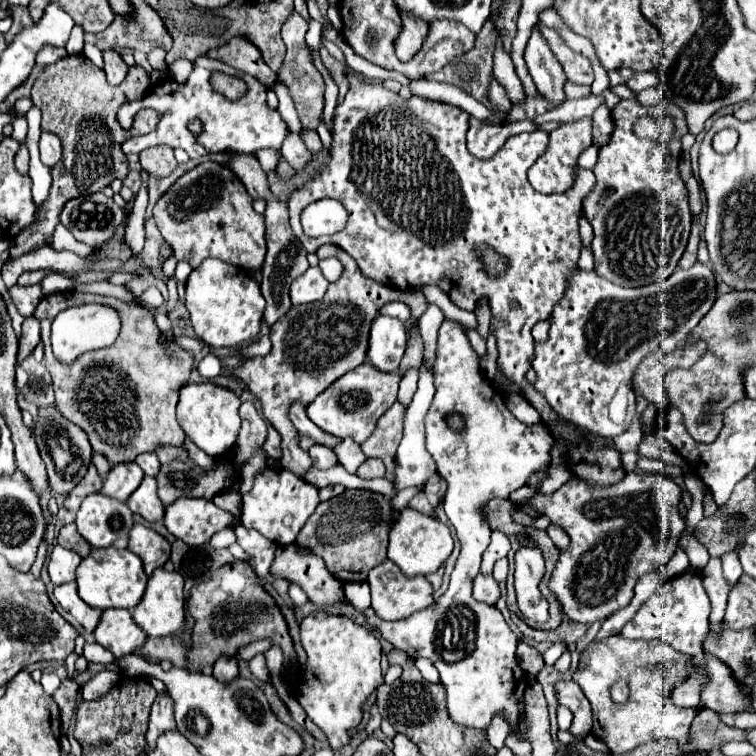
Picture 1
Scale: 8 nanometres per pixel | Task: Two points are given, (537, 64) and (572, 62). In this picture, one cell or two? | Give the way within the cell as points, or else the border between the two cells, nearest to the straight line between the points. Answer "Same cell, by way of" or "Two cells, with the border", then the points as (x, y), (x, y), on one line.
Two cells, with the border (537, 27), (543, 38), (547, 40), (547, 44), (554, 52), (556, 59), (559, 60), (560, 65), (563, 67), (567, 82)

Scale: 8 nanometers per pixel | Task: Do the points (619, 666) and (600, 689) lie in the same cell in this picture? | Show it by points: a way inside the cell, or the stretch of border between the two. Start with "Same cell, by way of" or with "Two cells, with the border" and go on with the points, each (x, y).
Same cell, by way of (606, 674)

